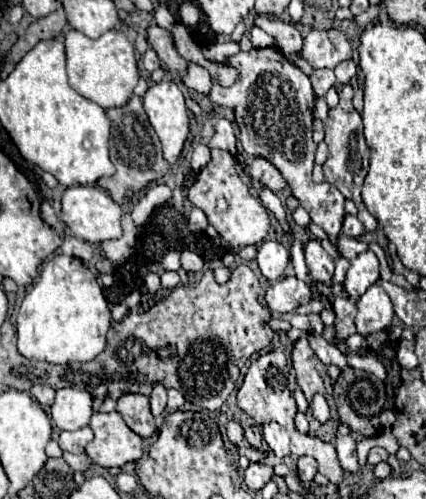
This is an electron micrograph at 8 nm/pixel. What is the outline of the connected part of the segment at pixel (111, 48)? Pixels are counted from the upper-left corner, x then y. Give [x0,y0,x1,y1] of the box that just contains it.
[65,29,139,109]

